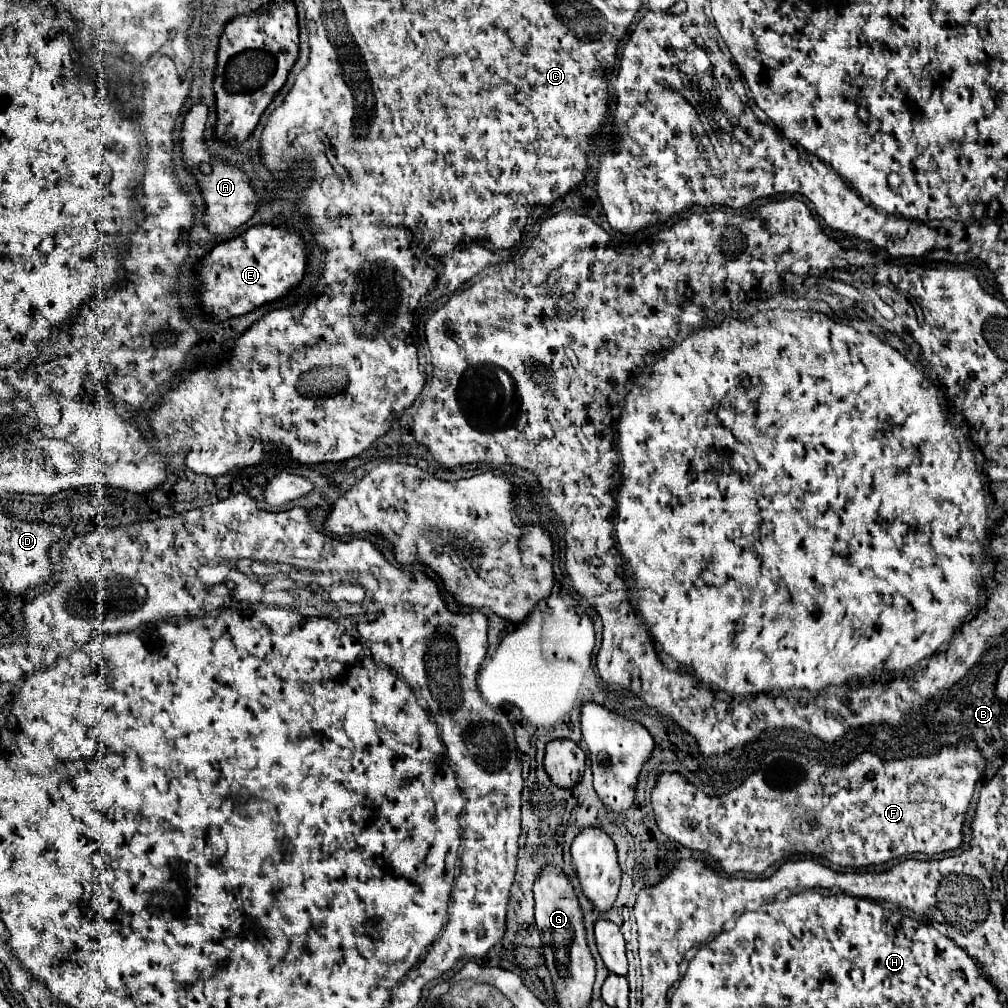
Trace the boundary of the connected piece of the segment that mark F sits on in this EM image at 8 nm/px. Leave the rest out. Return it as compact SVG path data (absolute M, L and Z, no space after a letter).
M970 737L960 739L960 743L956 747L942 747L932 755L918 755L918 757L906 757L906 759L896 759L896 761L882 761L878 755L872 752L864 752L850 761L844 767L831 766L829 763L820 761L820 759L810 759L804 757L800 753L792 753L792 755L782 755L782 753L772 753L768 759L764 759L762 767L752 773L750 777L746 777L746 781L742 785L738 785L736 789L724 793L724 795L706 795L704 791L696 789L692 783L686 781L686 777L682 777L680 773L660 773L656 787L652 789L652 809L654 809L654 817L658 823L658 829L668 835L670 839L678 841L684 847L690 849L698 849L702 853L710 853L720 867L728 873L764 873L772 863L786 859L786 857L824 857L834 865L842 865L842 867L868 867L868 865L882 865L890 859L898 859L902 855L908 853L926 853L926 855L940 855L944 851L954 851L962 845L962 825L972 801L972 793L974 787L978 783L978 779L984 775L986 769L986 759L980 755L976 741Z

